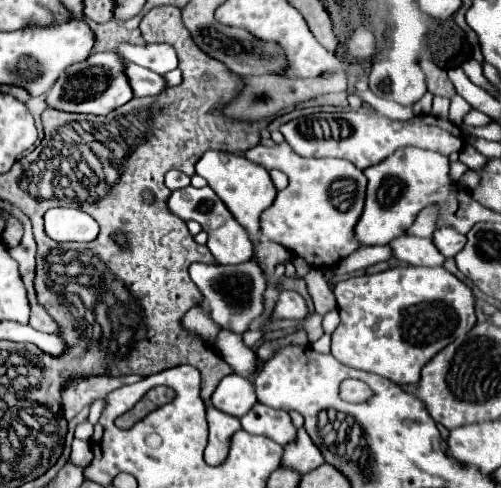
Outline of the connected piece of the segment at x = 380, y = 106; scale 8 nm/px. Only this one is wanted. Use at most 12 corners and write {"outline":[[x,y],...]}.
{"outline":[[366,91],[360,97],[370,103],[380,115],[394,121],[414,117],[412,107],[384,101]]}

